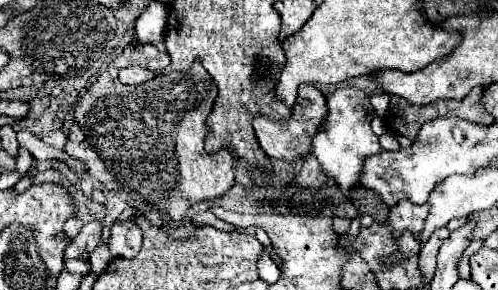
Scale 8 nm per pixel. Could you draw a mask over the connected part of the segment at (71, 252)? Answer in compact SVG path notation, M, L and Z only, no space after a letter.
M90 221L86 223L80 233L72 239L72 243L64 251L64 259L88 259L90 251L94 251L96 245L100 245L100 231L102 223L100 221Z

